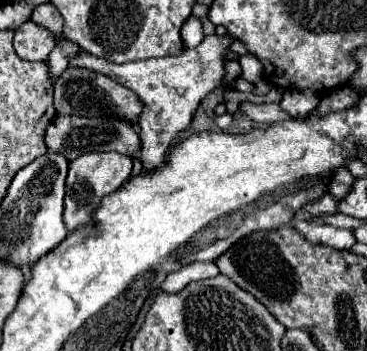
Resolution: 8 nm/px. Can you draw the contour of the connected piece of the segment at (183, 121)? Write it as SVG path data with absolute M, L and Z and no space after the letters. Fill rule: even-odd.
M230 35L224 37L204 37L204 41L194 47L194 49L184 49L182 55L176 57L158 57L158 59L146 59L146 61L132 61L132 63L122 63L116 65L106 59L98 59L88 53L80 53L78 57L70 59L70 65L74 67L86 67L98 73L104 73L112 77L114 81L126 85L132 89L144 103L142 115L140 115L140 139L142 139L142 149L140 149L140 159L144 169L156 169L162 165L166 159L166 149L172 143L172 139L182 133L200 105L200 101L220 87L220 81L224 77L224 53L228 53L230 47Z

